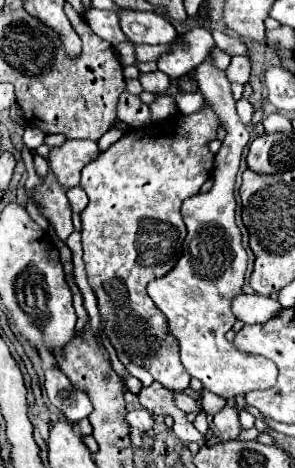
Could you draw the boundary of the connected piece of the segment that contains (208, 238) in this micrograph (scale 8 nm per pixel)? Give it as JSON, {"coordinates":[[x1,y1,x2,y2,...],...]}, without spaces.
{"coordinates":[[210,61,196,67,198,89,220,117,228,135,222,141,222,149,214,157,214,185,208,193,198,193,184,201,184,223,188,235,184,239,184,253,180,261,160,279,148,283,148,295,156,307,166,315,168,329,180,347,180,361,184,369,202,381,204,389,216,393,222,399,236,399,254,389,270,389,276,385,276,363,266,357,240,353,234,343,224,335,232,329,236,317,232,315,232,297,242,293,246,273,246,251,242,247,240,229,234,223,234,181,242,157,242,149,248,143,248,129,240,123,236,113,236,101,230,93,230,83,224,71,216,69]]}

